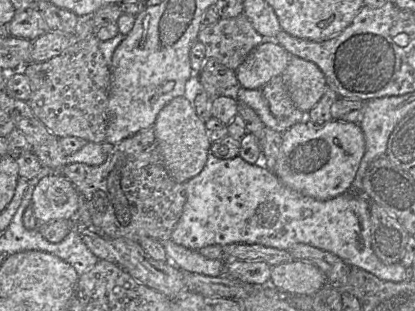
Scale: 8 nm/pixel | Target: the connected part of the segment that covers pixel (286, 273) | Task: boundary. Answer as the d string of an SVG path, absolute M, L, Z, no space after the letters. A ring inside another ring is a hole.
M302 260L272 266L270 284L286 294L314 295L327 283L323 271Z

